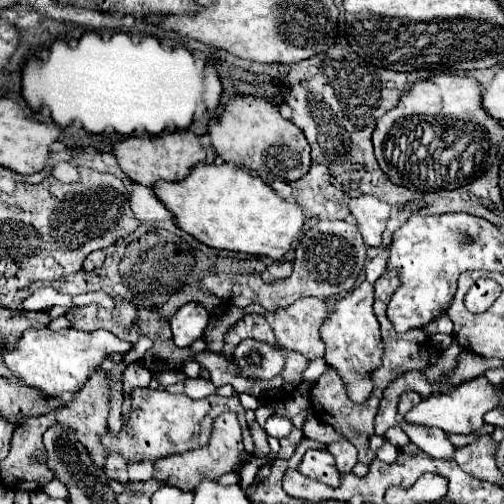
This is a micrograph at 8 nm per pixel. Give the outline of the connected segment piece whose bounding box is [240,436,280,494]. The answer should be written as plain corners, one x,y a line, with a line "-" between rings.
268,436
268,441
271,441
270,453
264,457
253,456
251,460
246,465
244,465
240,470
241,474
240,486
245,494
249,486
253,483
259,468
262,465
272,463
276,460
276,455
280,449
279,440
274,437

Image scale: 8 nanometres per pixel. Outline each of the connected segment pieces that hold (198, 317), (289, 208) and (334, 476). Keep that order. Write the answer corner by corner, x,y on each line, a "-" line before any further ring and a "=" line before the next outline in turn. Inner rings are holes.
186,303
184,307
180,307
170,319
174,345
190,347
198,337
202,337
208,321
210,315
202,303
=
198,163
180,183
158,183
154,193
174,213
178,227
208,247
266,255
280,261
304,227
304,207
282,199
266,179
254,177
234,163
=
326,447
316,451
306,451
302,463
298,465
298,471
330,487
340,487
340,471
336,469
336,461

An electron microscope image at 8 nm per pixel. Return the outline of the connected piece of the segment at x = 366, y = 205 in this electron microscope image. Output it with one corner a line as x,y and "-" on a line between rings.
360,195
350,199
348,209
356,217
356,225
364,237
364,243
370,247
380,245
382,233
390,219
390,205
382,199
376,199
374,195

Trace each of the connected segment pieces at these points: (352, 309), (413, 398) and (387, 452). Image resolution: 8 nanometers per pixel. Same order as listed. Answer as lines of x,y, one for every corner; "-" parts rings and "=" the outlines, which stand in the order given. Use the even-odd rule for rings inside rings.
362,281
358,287
354,287
346,297
338,299
332,309
330,317
322,325
322,339
326,343
326,363
336,365
336,369
342,369
342,379
346,383
350,399
356,403
364,401
370,395
370,371
380,365
382,359
382,337
380,337
380,325
372,309
374,303
374,287
368,281
=
406,391
400,395
400,401
398,401
398,415
406,415
414,405
418,405
422,401
422,397
416,393
416,391
=
384,441
384,445
378,449
378,453
376,453
376,457
380,459
380,461
388,461
388,463
392,463
394,459
396,459
396,455
398,455
398,449
392,445
392,443
388,443
388,441

